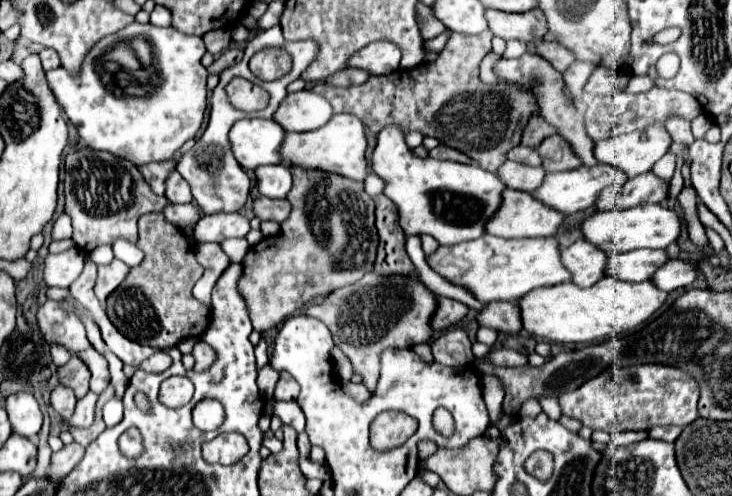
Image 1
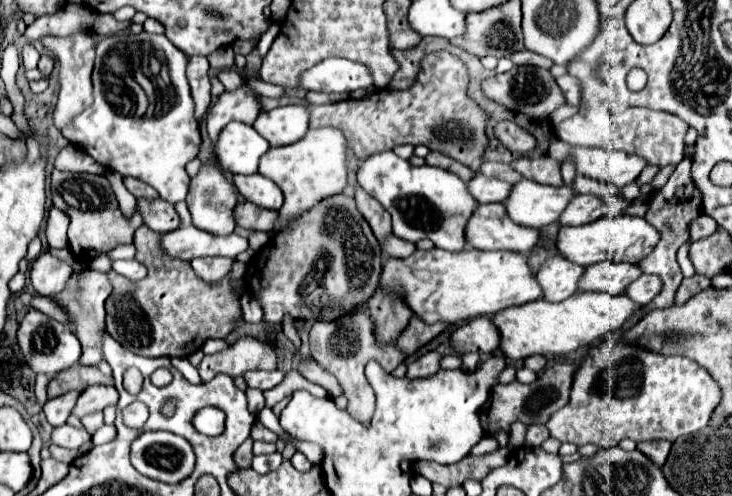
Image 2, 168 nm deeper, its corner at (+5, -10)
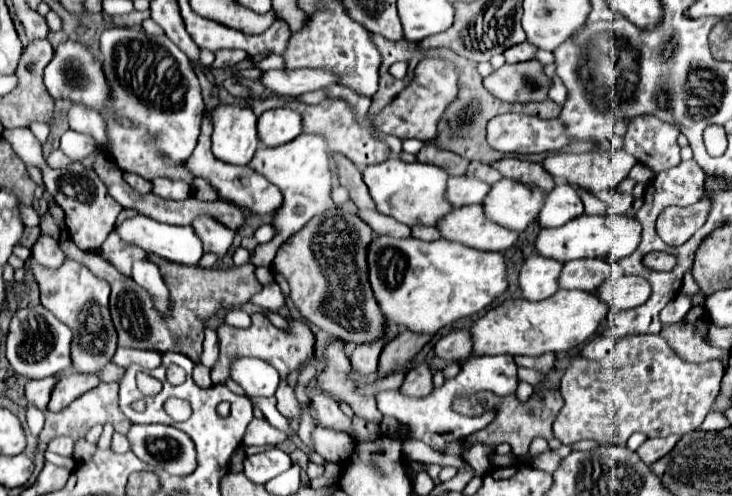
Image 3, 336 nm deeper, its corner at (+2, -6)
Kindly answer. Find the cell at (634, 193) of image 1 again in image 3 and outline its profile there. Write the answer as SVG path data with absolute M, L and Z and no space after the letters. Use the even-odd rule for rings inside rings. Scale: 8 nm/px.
M560 184L560 186L554 186L554 190L546 194L542 212L538 212L536 222L542 228L556 228L580 214L584 214L584 204L578 192L566 184Z

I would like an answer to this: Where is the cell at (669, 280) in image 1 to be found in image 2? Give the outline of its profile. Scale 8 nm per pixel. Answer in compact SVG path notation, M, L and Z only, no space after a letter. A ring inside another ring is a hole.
M643 274L639 276L635 282L631 282L627 286L627 296L637 302L639 306L647 306L657 294L659 294L659 288L663 286L663 282L657 278L657 276L651 276L651 274Z

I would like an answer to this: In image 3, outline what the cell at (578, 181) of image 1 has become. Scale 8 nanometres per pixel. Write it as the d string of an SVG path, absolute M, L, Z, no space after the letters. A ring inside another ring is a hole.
M502 178L486 194L482 208L486 212L486 218L494 220L494 224L502 224L506 228L512 228L514 232L522 232L536 220L542 202L544 192L540 188Z

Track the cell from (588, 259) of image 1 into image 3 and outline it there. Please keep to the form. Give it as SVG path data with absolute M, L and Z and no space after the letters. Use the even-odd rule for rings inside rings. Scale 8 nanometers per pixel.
M530 256L518 274L518 286L522 298L526 300L544 300L558 290L558 274L562 264L558 260Z

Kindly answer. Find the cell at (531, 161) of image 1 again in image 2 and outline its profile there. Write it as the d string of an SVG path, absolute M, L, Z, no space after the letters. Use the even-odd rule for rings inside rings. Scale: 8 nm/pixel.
M485 162L481 166L481 174L501 178L501 180L507 180L511 184L517 184L519 180L523 180L523 176L519 176L519 172L515 172L511 168L511 164L503 164L503 162Z

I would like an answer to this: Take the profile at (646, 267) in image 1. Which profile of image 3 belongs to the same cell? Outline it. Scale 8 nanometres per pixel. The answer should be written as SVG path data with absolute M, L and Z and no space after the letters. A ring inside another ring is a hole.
M570 260L562 266L558 286L564 290L584 290L596 292L598 286L612 274L608 260Z

